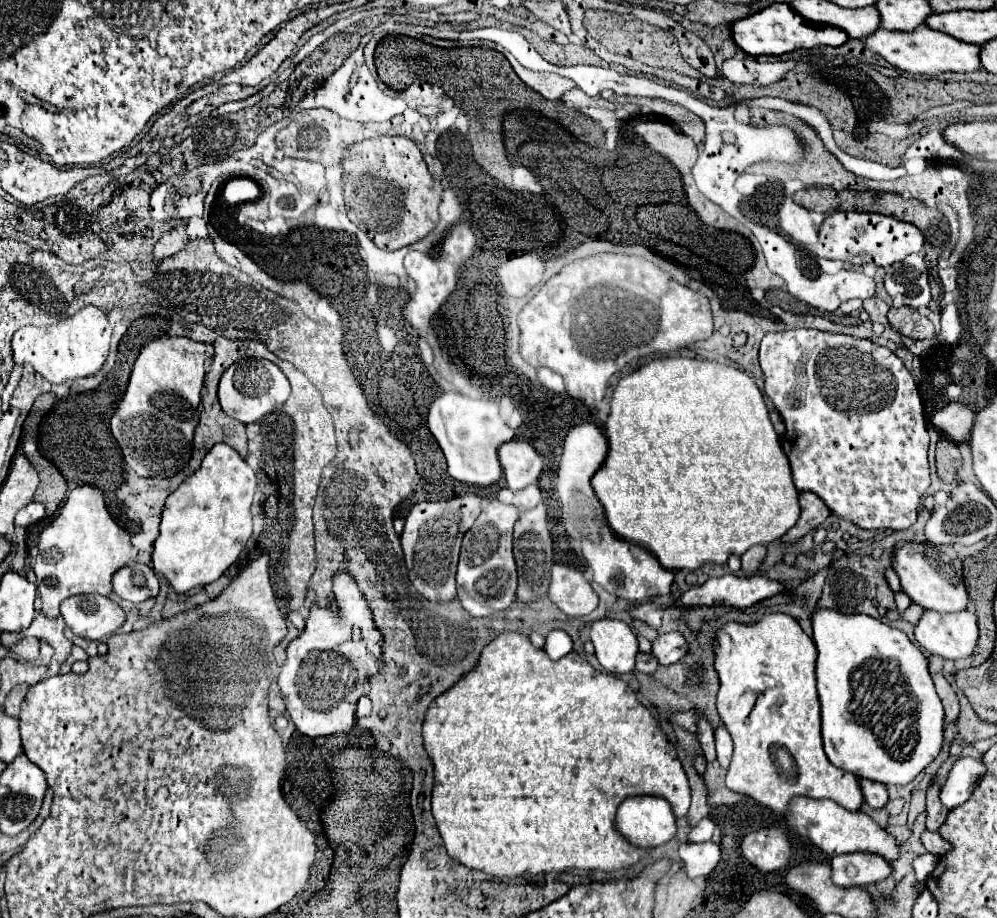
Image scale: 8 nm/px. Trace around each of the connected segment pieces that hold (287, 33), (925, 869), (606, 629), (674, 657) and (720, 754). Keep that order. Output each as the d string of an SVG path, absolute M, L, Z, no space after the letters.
M319 8L319 10L303 12L293 20L285 22L283 28L275 34L275 38L269 44L265 44L245 66L225 74L219 82L213 82L213 86L225 86L231 82L241 86L257 86L259 82L269 78L283 64L285 58L293 54L293 48L301 38L301 34L325 18L327 18L327 8Z
M933 854L917 856L917 858L911 862L911 866L913 866L915 874L917 874L917 880L923 880L923 882L925 882L925 880L929 878L929 874L935 870L937 862L939 862L939 858L937 858L937 856L933 856Z
M603 618L591 624L591 642L599 664L611 674L625 674L635 668L637 636L621 622Z
M679 632L661 634L653 642L653 650L651 650L651 654L657 658L659 666L675 664L681 656L685 656L685 652L687 652L687 642Z
M723 724L715 730L715 740L717 740L717 760L723 768L729 768L731 754L733 754L733 740Z

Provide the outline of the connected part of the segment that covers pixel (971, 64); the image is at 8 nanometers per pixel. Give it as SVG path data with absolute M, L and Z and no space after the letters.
M925 24L917 26L915 32L891 32L879 28L877 32L865 38L865 48L885 58L891 66L905 70L909 74L937 74L937 72L973 72L981 68L979 46L961 42L949 34L927 28Z

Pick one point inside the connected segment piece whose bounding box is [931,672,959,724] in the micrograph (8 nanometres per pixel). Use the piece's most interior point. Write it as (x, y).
(944, 689)

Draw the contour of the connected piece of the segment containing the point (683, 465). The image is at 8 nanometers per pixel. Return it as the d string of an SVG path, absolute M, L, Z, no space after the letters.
M683 356L651 360L649 364L641 366L633 374L619 380L619 384L613 390L611 410L609 410L603 432L607 436L609 452L607 452L603 466L591 478L591 486L605 510L607 524L611 526L611 530L615 534L623 536L623 540L645 546L657 558L657 562L667 570L699 570L705 564L727 564L729 556L733 556L733 554L743 556L755 544L767 546L767 544L779 540L789 528L791 530L781 538L781 544L793 544L793 542L801 540L803 536L807 536L811 530L815 530L819 524L823 524L829 516L829 508L817 494L803 492L799 498L799 492L793 484L789 460L781 448L777 432L773 430L773 424L769 420L769 408L765 404L761 390L757 388L755 380L749 374L745 374L743 370L733 368L729 364L719 364L719 362L711 362L711 360L699 360L699 358L683 358Z

